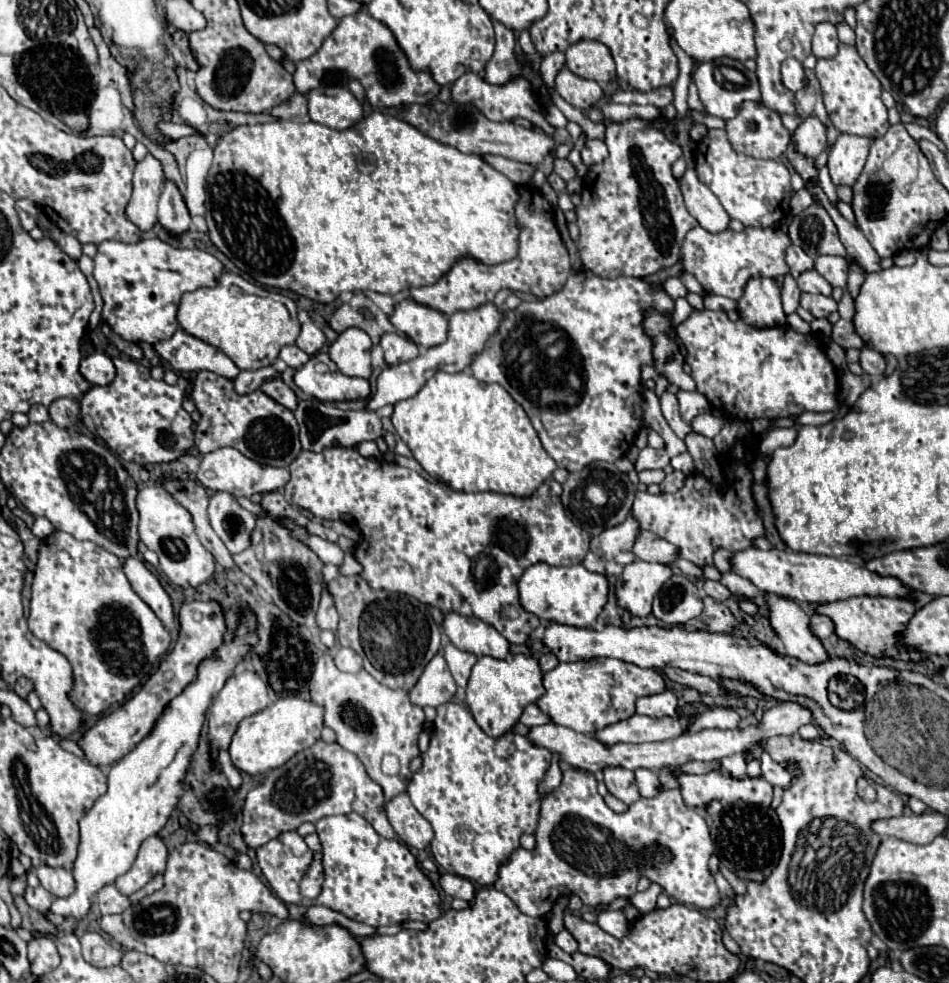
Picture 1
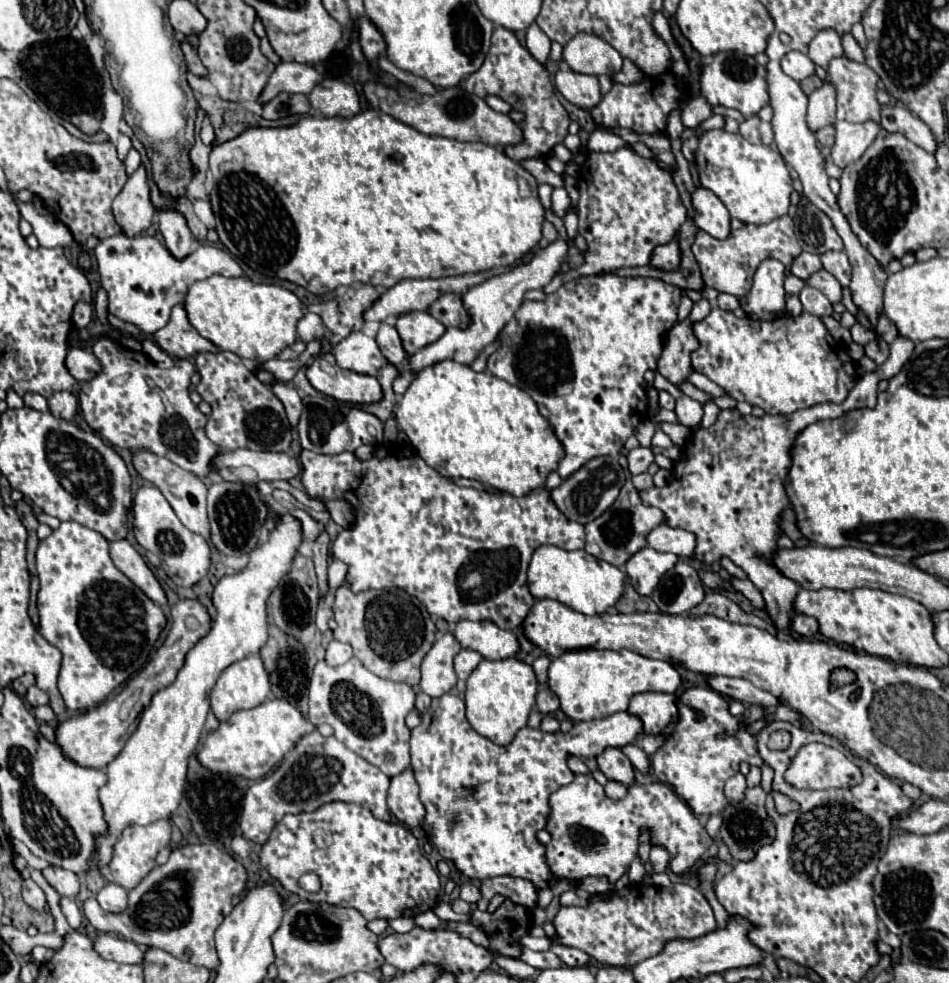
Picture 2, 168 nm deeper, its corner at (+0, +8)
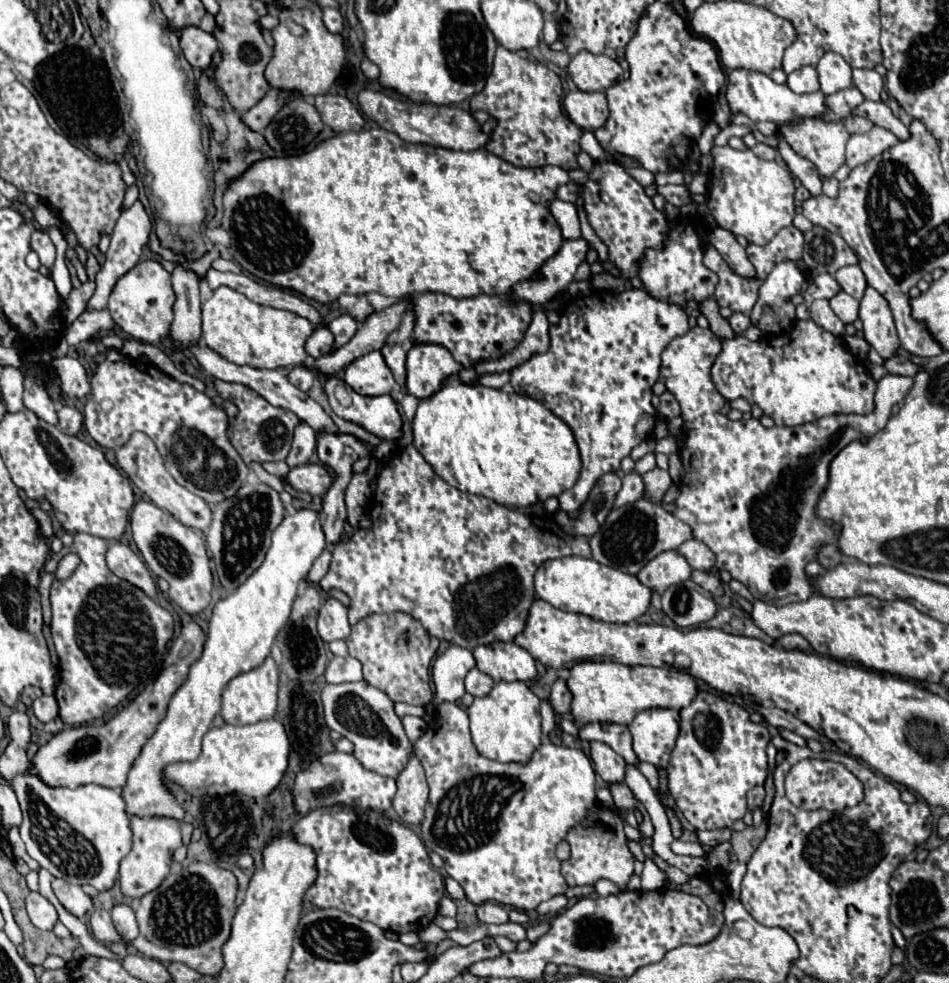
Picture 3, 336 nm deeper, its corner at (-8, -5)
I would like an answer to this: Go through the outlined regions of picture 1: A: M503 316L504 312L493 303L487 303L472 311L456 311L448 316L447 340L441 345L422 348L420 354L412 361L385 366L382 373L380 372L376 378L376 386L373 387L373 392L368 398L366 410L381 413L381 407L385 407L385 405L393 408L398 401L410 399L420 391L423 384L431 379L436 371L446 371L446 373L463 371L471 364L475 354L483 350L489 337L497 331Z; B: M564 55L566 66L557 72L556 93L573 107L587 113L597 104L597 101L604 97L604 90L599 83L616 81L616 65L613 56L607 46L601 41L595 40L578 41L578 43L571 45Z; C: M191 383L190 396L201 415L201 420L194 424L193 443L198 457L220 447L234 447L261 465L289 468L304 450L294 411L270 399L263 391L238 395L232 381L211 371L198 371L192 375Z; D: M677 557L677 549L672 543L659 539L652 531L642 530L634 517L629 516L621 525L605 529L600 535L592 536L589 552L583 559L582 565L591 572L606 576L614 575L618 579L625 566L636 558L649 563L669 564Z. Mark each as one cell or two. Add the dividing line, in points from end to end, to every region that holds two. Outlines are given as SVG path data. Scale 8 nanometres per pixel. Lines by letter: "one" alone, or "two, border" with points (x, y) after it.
A: one
B: two, border (566, 66), (576, 74), (595, 80), (598, 83)
C: one
D: two, border (640, 528), (631, 547), (632, 554), (636, 557)

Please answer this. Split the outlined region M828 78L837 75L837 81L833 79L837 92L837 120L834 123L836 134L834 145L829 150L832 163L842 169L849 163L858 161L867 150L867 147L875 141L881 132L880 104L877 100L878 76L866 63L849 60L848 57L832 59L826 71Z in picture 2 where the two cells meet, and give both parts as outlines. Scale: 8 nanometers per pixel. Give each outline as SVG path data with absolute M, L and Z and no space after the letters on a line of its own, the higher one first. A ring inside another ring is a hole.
M848 57L832 59L826 71L833 79L837 92L837 117L851 123L880 122L880 104L877 100L878 76L866 63Z
M837 118L834 145L829 150L832 163L842 169L858 161L881 132L880 122L851 123Z

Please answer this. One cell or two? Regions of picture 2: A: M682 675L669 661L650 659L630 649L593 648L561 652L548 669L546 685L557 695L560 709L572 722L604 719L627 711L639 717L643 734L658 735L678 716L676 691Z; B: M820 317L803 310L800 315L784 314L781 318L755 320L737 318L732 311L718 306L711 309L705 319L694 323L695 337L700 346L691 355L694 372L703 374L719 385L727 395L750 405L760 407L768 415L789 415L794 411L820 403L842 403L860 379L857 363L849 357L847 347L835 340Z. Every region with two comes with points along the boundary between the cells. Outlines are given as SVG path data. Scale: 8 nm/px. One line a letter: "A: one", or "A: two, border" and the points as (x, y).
A: two, border (675, 694), (660, 691), (637, 692), (628, 701), (627, 710)
B: one

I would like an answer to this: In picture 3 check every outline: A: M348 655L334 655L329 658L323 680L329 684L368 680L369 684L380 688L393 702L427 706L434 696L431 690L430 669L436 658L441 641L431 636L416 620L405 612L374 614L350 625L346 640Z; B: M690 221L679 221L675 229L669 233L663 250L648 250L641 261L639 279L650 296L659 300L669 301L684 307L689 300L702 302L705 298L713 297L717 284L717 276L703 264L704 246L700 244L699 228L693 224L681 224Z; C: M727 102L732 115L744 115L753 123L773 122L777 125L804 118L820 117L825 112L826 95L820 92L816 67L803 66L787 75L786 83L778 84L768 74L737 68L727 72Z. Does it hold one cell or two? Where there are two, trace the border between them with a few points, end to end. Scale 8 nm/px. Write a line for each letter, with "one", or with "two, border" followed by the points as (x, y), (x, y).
A: two, border (347, 655), (354, 657), (360, 663), (364, 678)
B: one
C: two, border (786, 82), (797, 93), (819, 91)

